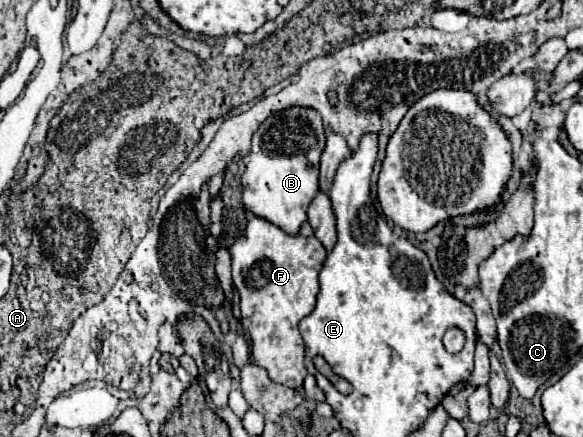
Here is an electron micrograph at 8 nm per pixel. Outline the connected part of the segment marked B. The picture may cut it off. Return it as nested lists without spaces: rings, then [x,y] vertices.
[[[290,107],[268,117],[252,137],[252,149],[246,159],[246,169],[242,173],[242,203],[246,211],[252,211],[256,217],[278,225],[288,235],[298,235],[300,225],[306,223],[306,209],[318,193],[318,167],[324,143],[326,135],[322,127],[322,117],[314,113],[314,109]]]

